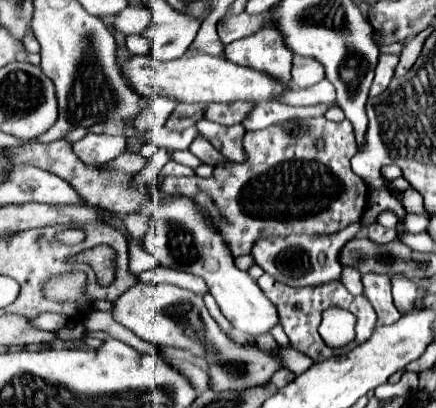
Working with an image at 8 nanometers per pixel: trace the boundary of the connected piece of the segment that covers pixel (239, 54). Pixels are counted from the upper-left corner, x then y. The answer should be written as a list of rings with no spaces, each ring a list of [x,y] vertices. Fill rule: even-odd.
[[[264,23],[258,33],[232,41],[224,47],[224,59],[260,69],[280,81],[290,81],[294,53],[284,45],[284,35],[274,23]]]

